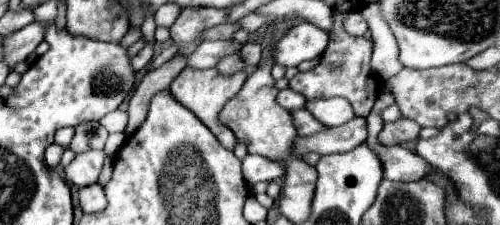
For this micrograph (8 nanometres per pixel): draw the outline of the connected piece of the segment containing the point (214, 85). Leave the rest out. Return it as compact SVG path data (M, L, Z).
M185 68L169 86L169 92L175 96L175 100L179 100L187 110L191 110L215 136L217 140L227 148L233 150L235 146L235 134L225 126L219 124L219 112L223 110L223 104L227 104L227 100L231 100L239 88L245 82L245 74L235 74L235 76L221 76L215 68L207 68L207 70L193 70L193 68Z

